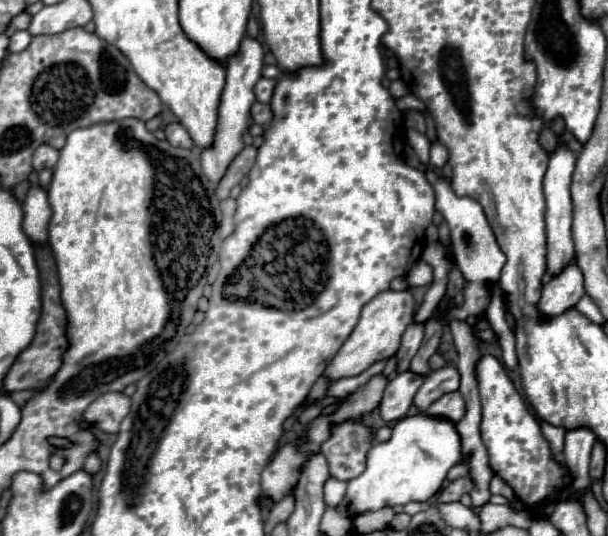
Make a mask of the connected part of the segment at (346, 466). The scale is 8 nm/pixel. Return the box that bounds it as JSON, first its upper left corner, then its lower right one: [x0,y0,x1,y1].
[320,419,374,481]

